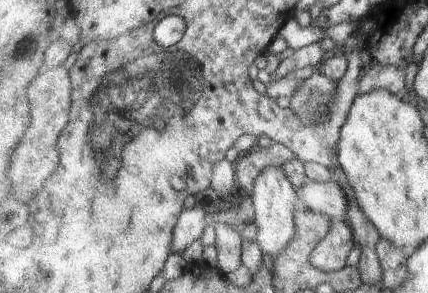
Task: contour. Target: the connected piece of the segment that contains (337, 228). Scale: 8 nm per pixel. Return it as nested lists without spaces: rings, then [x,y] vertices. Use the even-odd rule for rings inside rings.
[[[347,220],[334,221],[328,237],[312,254],[312,262],[323,271],[344,270],[348,266],[348,256],[357,246],[354,230]]]

